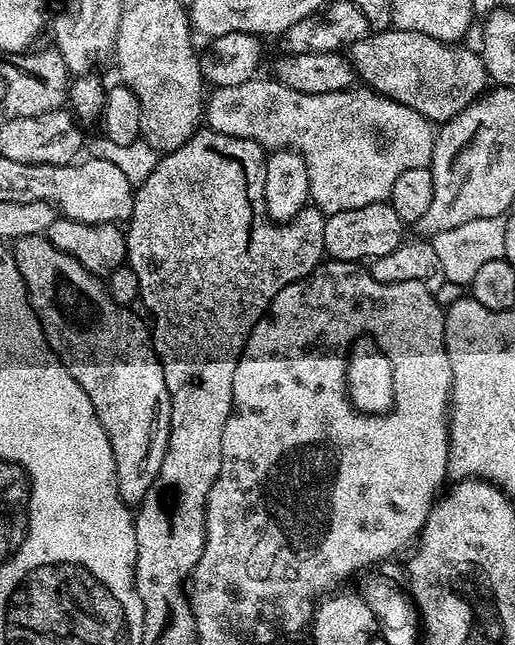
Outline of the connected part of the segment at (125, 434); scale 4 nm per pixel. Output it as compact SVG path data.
M47 235L21 237L15 241L11 254L24 279L28 300L40 320L44 337L66 366L70 378L74 378L74 382L86 390L86 398L90 398L98 414L98 422L102 422L102 430L106 430L106 438L110 438L120 497L126 502L140 501L158 474L170 432L170 398L160 359L152 347L149 325L145 321L143 324L132 313L131 307L115 304L105 281L82 266L82 262L74 259L69 252L58 250L58 246L49 242Z

